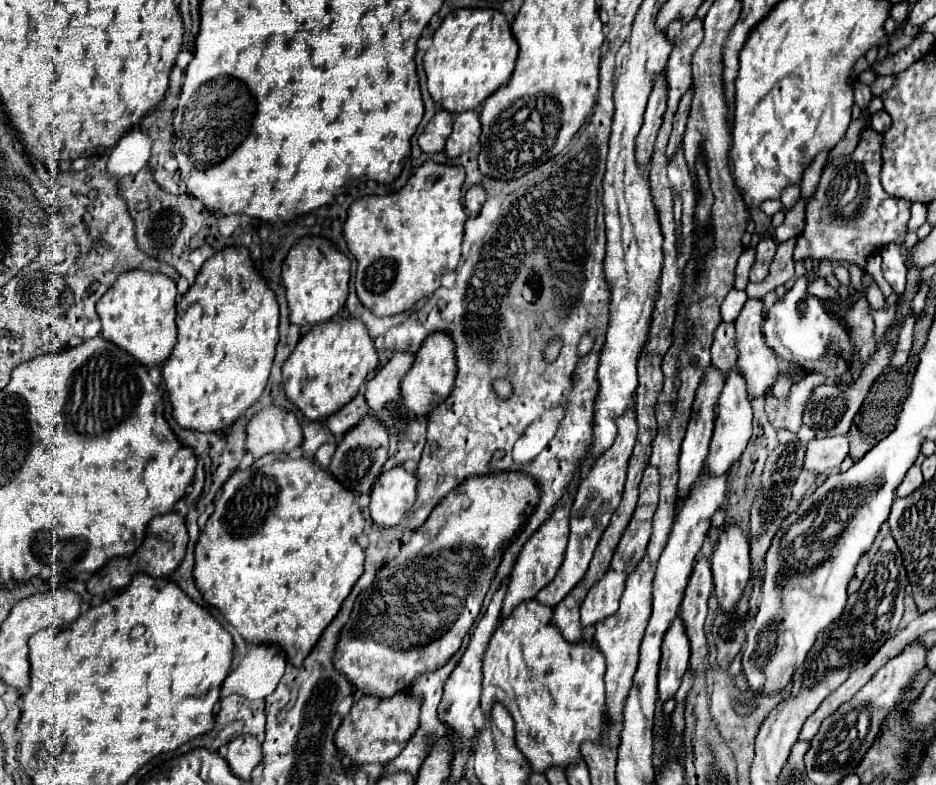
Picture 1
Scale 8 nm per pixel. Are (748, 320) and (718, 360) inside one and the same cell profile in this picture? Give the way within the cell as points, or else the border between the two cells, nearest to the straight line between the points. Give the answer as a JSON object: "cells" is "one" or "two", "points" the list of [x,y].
{"cells":"two","points":[[734,323],[736,333],[735,349],[737,349],[738,353],[738,357],[737,359],[735,359],[735,367]]}

